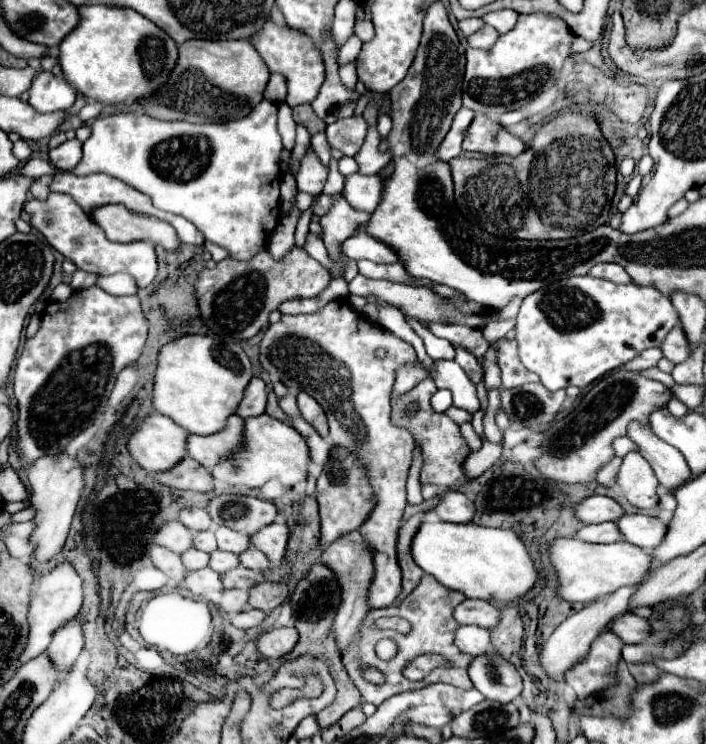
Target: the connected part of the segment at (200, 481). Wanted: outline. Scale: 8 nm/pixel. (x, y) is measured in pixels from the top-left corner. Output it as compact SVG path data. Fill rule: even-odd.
M186 457L180 463L176 463L172 469L162 473L152 473L154 479L166 487L172 489L192 489L208 493L212 491L212 477L206 467L200 463L194 463L194 459Z

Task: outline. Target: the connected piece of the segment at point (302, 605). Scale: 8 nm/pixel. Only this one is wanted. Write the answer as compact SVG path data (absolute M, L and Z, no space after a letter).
M316 561L310 567L308 575L298 581L298 585L296 585L292 597L290 597L290 607L294 609L294 617L296 617L296 625L294 627L296 627L300 639L298 639L296 647L286 657L270 661L270 667L276 667L276 669L282 665L284 659L296 659L302 653L310 653L310 655L326 661L326 665L328 665L328 669L330 669L330 673L334 677L338 693L336 693L334 703L316 715L320 727L328 727L328 725L336 723L344 713L348 713L350 709L354 709L354 707L358 707L362 703L360 691L354 687L354 683L346 675L346 669L344 669L344 665L340 661L340 651L338 651L338 645L336 645L336 639L334 639L334 633L332 633L332 621L334 621L334 615L338 611L340 601L342 601L342 589L338 585L336 575L332 573L332 569L328 569L326 565Z

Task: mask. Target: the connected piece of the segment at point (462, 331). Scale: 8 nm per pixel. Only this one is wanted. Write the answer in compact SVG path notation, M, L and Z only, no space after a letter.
M422 320L417 321L422 327L432 331L436 337L446 337L456 347L468 349L476 358L483 356L489 348L489 343L484 339L481 329L463 325L444 325Z

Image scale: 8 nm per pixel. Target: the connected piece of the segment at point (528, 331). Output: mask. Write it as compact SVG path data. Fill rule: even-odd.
M584 275L584 277L568 277L568 279L562 279L562 281L558 281L558 283L552 283L550 287L544 287L542 291L536 291L534 295L528 295L528 297L522 301L520 313L518 313L518 317L516 317L518 357L520 357L520 361L526 365L528 371L532 371L532 373L536 373L536 375L540 377L540 381L542 381L542 385L544 385L546 389L558 391L558 389L566 389L566 387L570 387L570 385L576 385L576 387L584 389L582 391L584 395L586 392L586 388L584 387L588 387L592 381L600 379L602 375L606 375L608 371L612 371L612 369L616 369L616 367L626 365L628 361L632 361L634 357L638 357L644 349L660 347L662 341L664 341L664 337L666 337L678 323L680 323L680 315L678 315L676 309L672 307L670 299L668 299L664 293L656 291L654 287L640 287L640 285L634 285L634 283L632 283L632 285L614 285L614 283L606 281L606 279L596 279L596 277L590 277L590 275Z

